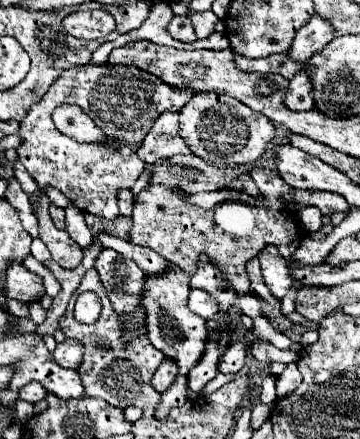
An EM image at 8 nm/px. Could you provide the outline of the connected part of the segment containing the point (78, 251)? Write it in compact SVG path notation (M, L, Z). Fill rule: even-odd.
M40 199L40 207L34 209L38 223L40 223L40 239L46 243L52 259L64 267L64 269L74 269L82 261L82 247L66 233L54 227L50 215L48 215L48 199Z

